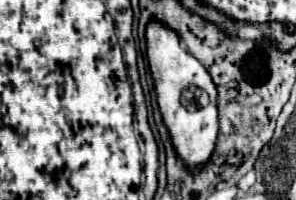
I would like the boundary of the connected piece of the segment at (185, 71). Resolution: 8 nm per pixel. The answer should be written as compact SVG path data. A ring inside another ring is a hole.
M151 20L147 24L147 58L149 58L149 70L155 82L155 92L157 92L157 102L159 110L163 114L163 122L169 128L173 146L177 156L185 160L185 164L205 164L213 152L213 144L217 140L217 88L211 80L211 74L205 70L205 66L181 44L181 36L169 28L167 24L159 20ZM189 86L197 86L209 94L209 106L203 106L203 110L187 110L181 104L181 92Z

